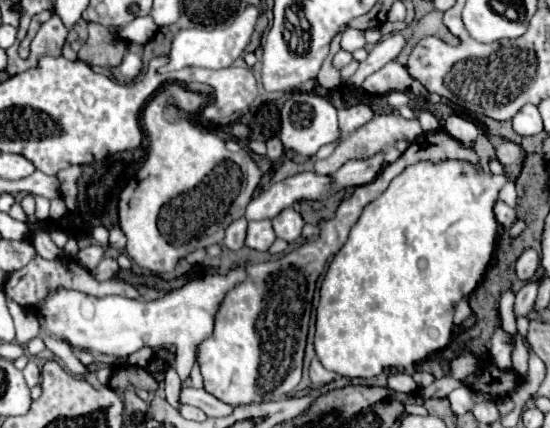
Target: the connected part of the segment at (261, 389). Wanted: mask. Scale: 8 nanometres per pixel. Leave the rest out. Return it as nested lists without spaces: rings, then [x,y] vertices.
[[[440,128],[434,132],[426,132],[418,136],[396,162],[388,164],[376,176],[376,180],[358,186],[354,194],[338,206],[334,218],[322,224],[318,240],[302,244],[300,248],[272,262],[236,262],[232,268],[244,268],[246,280],[226,292],[216,312],[212,334],[198,346],[198,364],[204,378],[204,388],[212,396],[232,406],[276,400],[290,394],[302,378],[312,296],[316,290],[316,280],[324,272],[328,258],[344,246],[346,236],[352,224],[358,220],[362,208],[378,198],[388,188],[394,176],[398,176],[406,166],[418,160],[438,162],[442,158],[466,158],[470,162],[478,162],[476,152],[460,144],[446,130]]]

